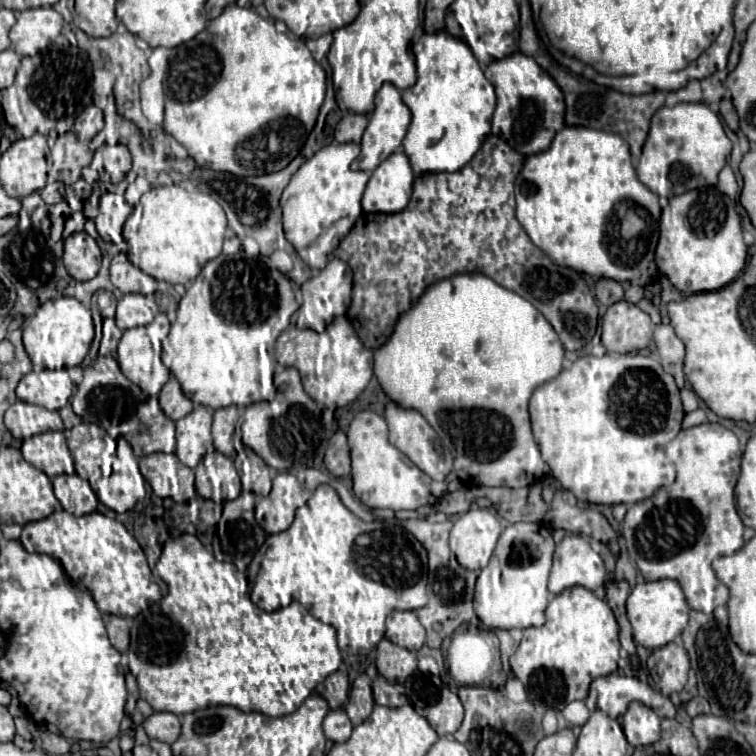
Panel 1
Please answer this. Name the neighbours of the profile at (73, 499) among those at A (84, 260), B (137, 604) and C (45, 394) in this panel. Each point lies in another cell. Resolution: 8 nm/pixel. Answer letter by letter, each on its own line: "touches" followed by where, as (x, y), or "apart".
A: apart
B: touches (75, 514)
C: apart

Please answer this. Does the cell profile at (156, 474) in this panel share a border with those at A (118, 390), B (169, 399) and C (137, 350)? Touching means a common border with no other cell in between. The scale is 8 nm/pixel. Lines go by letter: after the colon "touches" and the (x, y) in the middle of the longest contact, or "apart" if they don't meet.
A: touches (156, 452)
B: apart
C: apart

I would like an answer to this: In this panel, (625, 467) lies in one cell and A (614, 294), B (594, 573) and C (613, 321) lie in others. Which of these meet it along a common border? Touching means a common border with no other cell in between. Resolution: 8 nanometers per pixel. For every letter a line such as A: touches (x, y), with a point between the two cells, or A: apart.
A: apart
B: apart
C: touches (618, 353)

